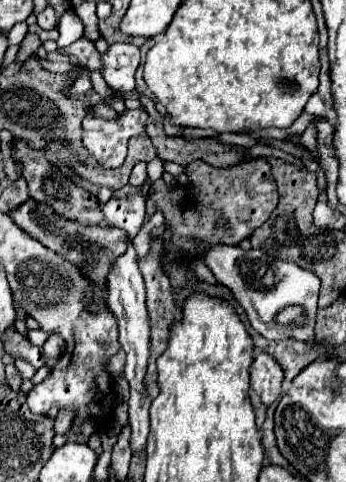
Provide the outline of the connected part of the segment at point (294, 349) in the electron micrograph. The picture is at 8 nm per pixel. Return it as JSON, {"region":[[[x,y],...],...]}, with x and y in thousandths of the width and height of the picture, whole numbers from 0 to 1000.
{"region":[[[809,707],[792,716],[786,741],[815,757],[827,786],[821,799],[838,799],[838,790],[908,745],[931,741],[931,720],[925,724],[896,724],[879,712],[861,707]]]}

